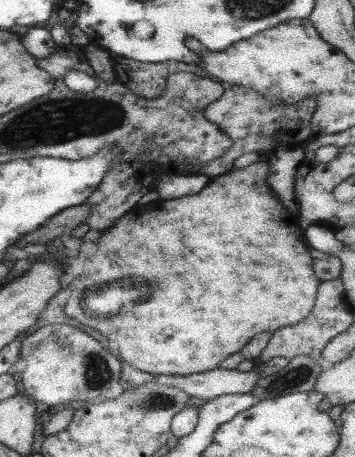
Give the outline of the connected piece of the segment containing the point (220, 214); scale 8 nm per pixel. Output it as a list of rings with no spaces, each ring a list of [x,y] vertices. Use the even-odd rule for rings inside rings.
[[[266,161],[254,162],[242,169],[230,169],[224,175],[218,175],[209,179],[206,187],[201,189],[198,193],[182,196],[172,200],[158,200],[151,201],[142,205],[137,203],[132,206],[124,215],[118,217],[113,225],[104,230],[103,234],[93,242],[94,249],[96,249],[92,255],[86,257],[86,269],[84,273],[78,275],[78,279],[70,282],[70,294],[64,306],[64,314],[69,318],[75,319],[82,325],[88,325],[88,327],[94,327],[98,333],[106,337],[110,341],[116,341],[118,348],[115,352],[116,356],[122,361],[134,369],[144,371],[144,373],[150,373],[152,375],[192,375],[192,373],[202,373],[203,371],[210,371],[218,366],[221,361],[224,361],[228,355],[240,351],[242,346],[248,343],[248,340],[257,333],[264,333],[264,331],[273,332],[280,327],[286,327],[286,325],[294,325],[302,322],[308,312],[314,305],[317,287],[319,286],[319,279],[314,275],[312,271],[312,256],[308,255],[306,251],[306,245],[304,245],[304,237],[302,237],[302,231],[298,225],[292,225],[294,217],[280,205],[280,201],[274,199],[274,193],[272,189],[266,184],[266,176],[268,176],[268,163]],[[106,251],[110,253],[110,265],[116,265],[116,271],[104,271],[102,263],[106,263]],[[122,273],[134,273],[138,277],[154,277],[158,279],[158,289],[154,289],[154,293],[142,293],[138,291],[140,287],[136,285],[122,285],[122,313],[124,315],[116,315],[112,319],[90,319],[84,315],[82,311],[82,303],[84,297],[87,295],[86,288],[94,287],[94,285],[100,285],[100,283],[106,283],[108,279],[118,279],[122,277]]]

